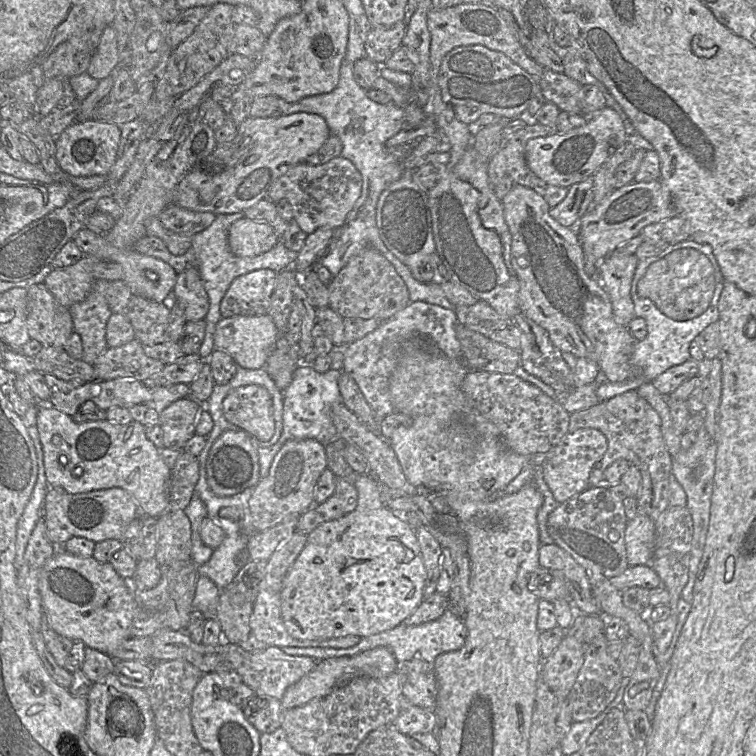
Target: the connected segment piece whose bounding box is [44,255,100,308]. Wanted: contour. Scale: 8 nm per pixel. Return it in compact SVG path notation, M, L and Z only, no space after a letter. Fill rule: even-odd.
M85 255L73 265L55 268L46 277L44 284L61 305L70 308L91 292L95 281L93 267L99 261L94 256Z

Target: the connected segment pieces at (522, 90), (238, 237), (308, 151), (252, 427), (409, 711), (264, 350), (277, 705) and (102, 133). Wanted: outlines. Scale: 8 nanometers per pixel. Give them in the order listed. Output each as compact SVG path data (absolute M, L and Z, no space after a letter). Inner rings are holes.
M482 45L460 46L451 50L443 59L439 69L439 87L443 100L452 107L456 117L466 124L475 123L482 115L492 113L506 120L525 115L532 98L538 90L538 80L514 63L502 52Z
M248 218L235 221L228 231L230 251L238 257L254 257L268 252L279 240L270 224Z
M297 112L278 118L250 116L239 125L237 135L232 141L217 144L211 154L184 176L174 190L171 204L216 215L244 212L261 199L267 198L267 193L276 179L290 166L306 163L307 158L318 152L330 135L331 131L325 119L313 113Z
M251 384L229 393L222 402L225 419L261 440L269 440L275 431L272 400L266 388Z
M403 699L401 712L393 723L404 735L435 733L437 716L434 710L428 710L410 704Z
M268 315L222 317L214 333L214 349L228 353L240 367L263 368L278 338L278 329Z
M254 696L243 707L246 719L261 734L281 727L283 708L280 700L271 696Z
M95 119L77 120L57 137L57 163L72 176L107 176L118 158L120 138L121 130L117 124Z

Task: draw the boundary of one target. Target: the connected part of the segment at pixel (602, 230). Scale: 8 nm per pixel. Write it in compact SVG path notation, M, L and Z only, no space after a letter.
M660 180L632 181L614 190L602 203L589 210L576 226L587 272L598 278L600 262L616 251L620 245L640 234L647 225L676 215L672 198Z

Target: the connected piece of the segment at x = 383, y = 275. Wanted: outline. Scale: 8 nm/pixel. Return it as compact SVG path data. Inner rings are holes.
M377 250L351 258L328 285L329 306L343 318L389 320L409 303L409 291L394 266Z

